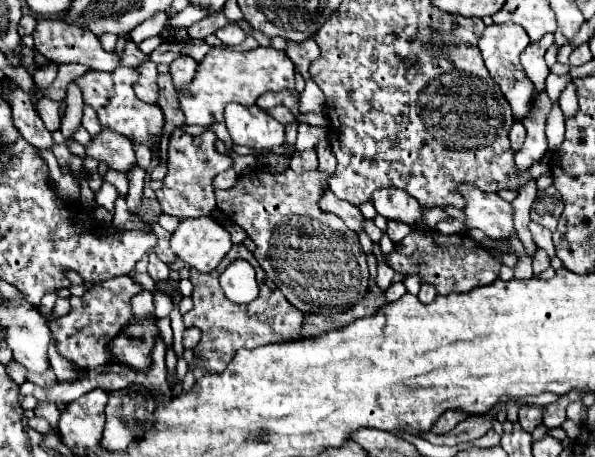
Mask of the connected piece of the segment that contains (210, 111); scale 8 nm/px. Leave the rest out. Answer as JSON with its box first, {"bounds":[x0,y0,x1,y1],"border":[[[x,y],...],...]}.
{"bounds":[180,46,296,128],"border":[[[258,46],[256,50],[246,50],[246,52],[212,48],[206,54],[206,58],[200,62],[196,70],[196,78],[190,84],[192,100],[188,100],[188,94],[180,94],[180,106],[190,126],[194,124],[194,126],[208,128],[214,122],[222,122],[222,112],[226,102],[252,106],[260,94],[270,90],[272,92],[296,90],[294,66],[284,50],[276,50],[272,46],[268,48]]]}

